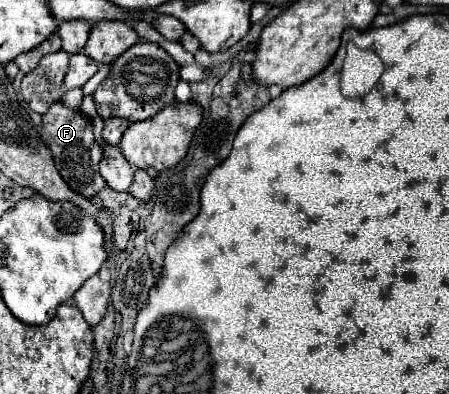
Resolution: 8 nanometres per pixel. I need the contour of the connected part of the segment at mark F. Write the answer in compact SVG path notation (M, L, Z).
M60 101L54 103L48 109L48 113L42 115L42 141L52 151L56 169L72 191L76 191L82 197L94 197L102 187L106 187L106 181L100 177L98 171L102 147L100 143L96 143L92 133L92 121L86 115L64 107Z

